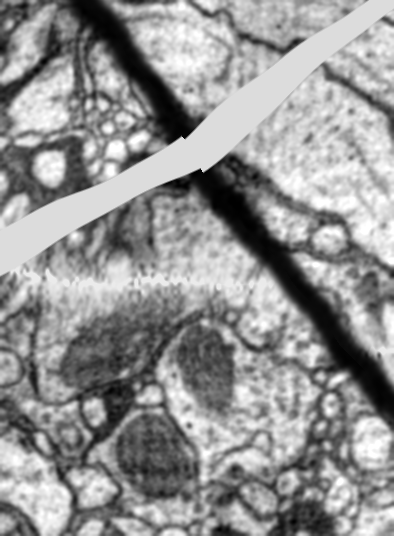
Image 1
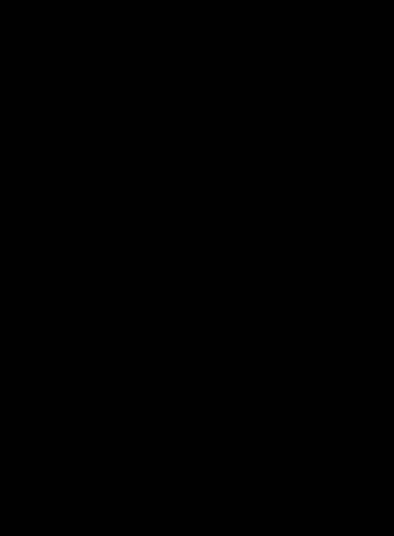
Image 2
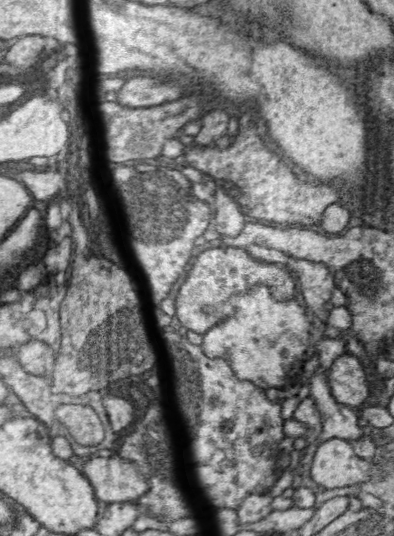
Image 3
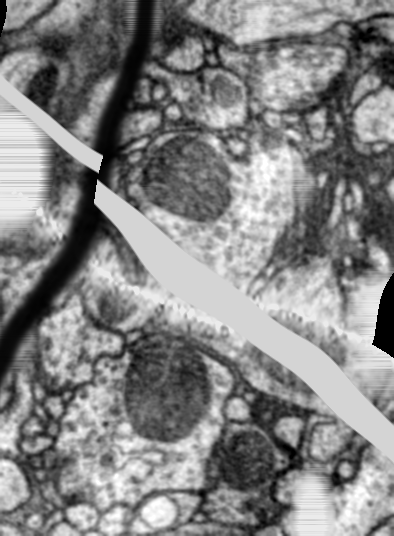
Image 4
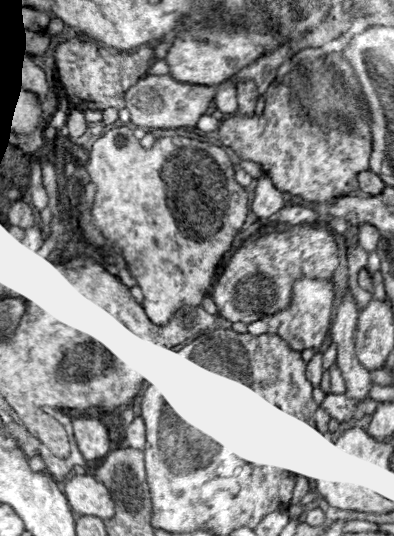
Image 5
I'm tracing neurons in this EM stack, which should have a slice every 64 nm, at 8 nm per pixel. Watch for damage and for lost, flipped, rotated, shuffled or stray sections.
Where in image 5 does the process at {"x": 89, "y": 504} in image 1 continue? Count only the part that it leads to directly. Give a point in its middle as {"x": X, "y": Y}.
{"x": 91, "y": 497}

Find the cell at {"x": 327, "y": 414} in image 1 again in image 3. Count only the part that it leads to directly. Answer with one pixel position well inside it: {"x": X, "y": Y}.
{"x": 292, "y": 429}

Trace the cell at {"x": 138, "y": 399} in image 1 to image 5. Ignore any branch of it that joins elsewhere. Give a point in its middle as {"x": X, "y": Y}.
{"x": 134, "y": 434}

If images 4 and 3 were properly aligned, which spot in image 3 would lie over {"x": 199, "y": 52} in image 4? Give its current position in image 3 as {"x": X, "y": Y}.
{"x": 132, "y": 87}

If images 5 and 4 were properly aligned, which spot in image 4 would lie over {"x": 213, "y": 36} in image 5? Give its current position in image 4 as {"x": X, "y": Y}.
{"x": 173, "y": 28}

